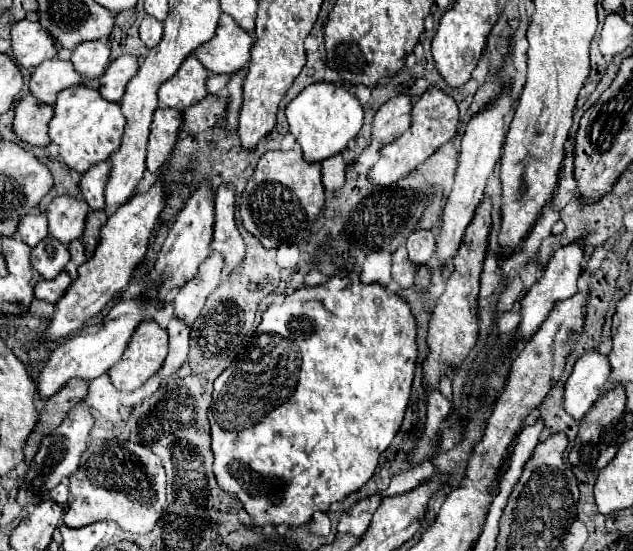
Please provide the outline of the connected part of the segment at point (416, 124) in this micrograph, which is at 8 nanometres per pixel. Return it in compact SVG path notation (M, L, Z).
M435 87L427 89L415 101L415 105L411 109L411 127L399 139L395 139L393 143L385 145L379 151L377 163L367 173L369 183L371 185L379 185L379 187L395 183L405 173L413 171L417 165L421 165L425 159L429 159L443 143L451 141L459 133L459 125L461 125L461 121L459 121L459 109L457 109L457 103L453 101L453 97L445 95L443 91L439 91Z

